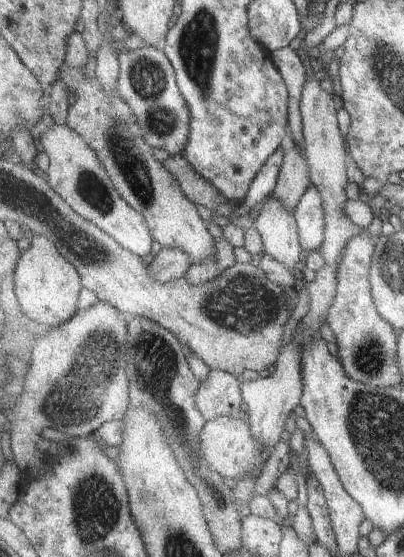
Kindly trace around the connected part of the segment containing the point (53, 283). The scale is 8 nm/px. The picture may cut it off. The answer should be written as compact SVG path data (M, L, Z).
M36 234L25 253L20 255L16 269L17 300L23 313L49 327L57 327L77 313L79 291L84 283L80 271L59 251L53 240Z

